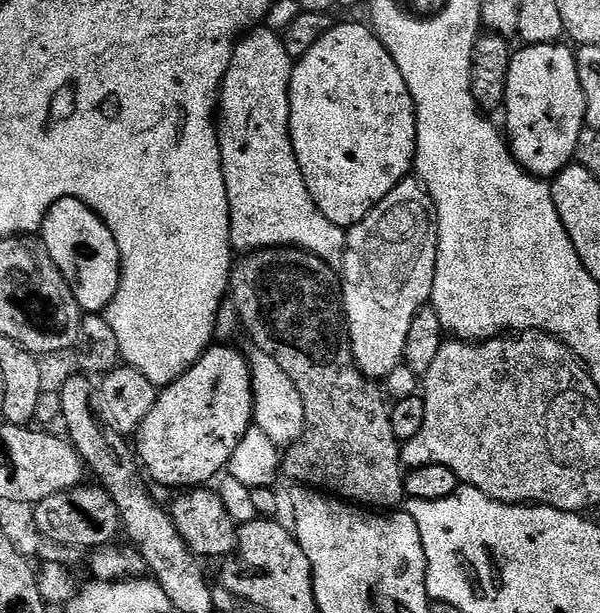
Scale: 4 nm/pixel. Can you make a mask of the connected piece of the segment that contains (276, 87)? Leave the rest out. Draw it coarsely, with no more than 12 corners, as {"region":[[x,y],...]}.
{"region":[[246,32],[217,138],[237,251],[345,264],[289,138],[294,58]]}

